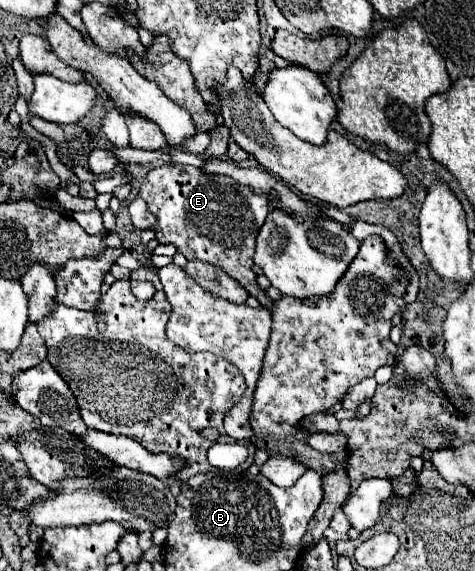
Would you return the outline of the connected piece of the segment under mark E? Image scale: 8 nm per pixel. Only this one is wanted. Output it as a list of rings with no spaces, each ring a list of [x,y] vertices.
[[[164,165],[150,171],[138,195],[156,217],[150,229],[156,233],[158,243],[176,245],[186,259],[216,265],[256,297],[262,307],[270,309],[272,299],[258,287],[252,271],[254,241],[268,215],[268,197],[252,193],[252,189],[244,189],[244,185],[236,185],[232,177],[208,175],[192,165]]]

